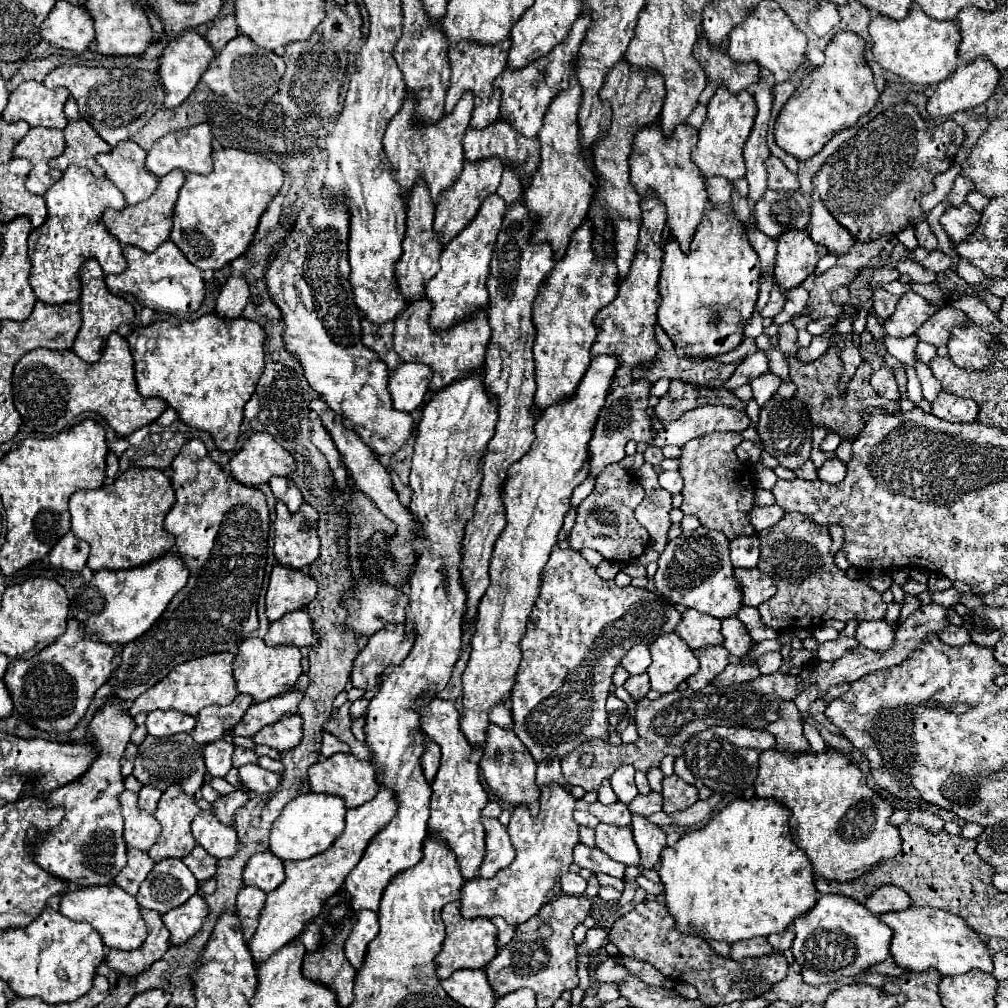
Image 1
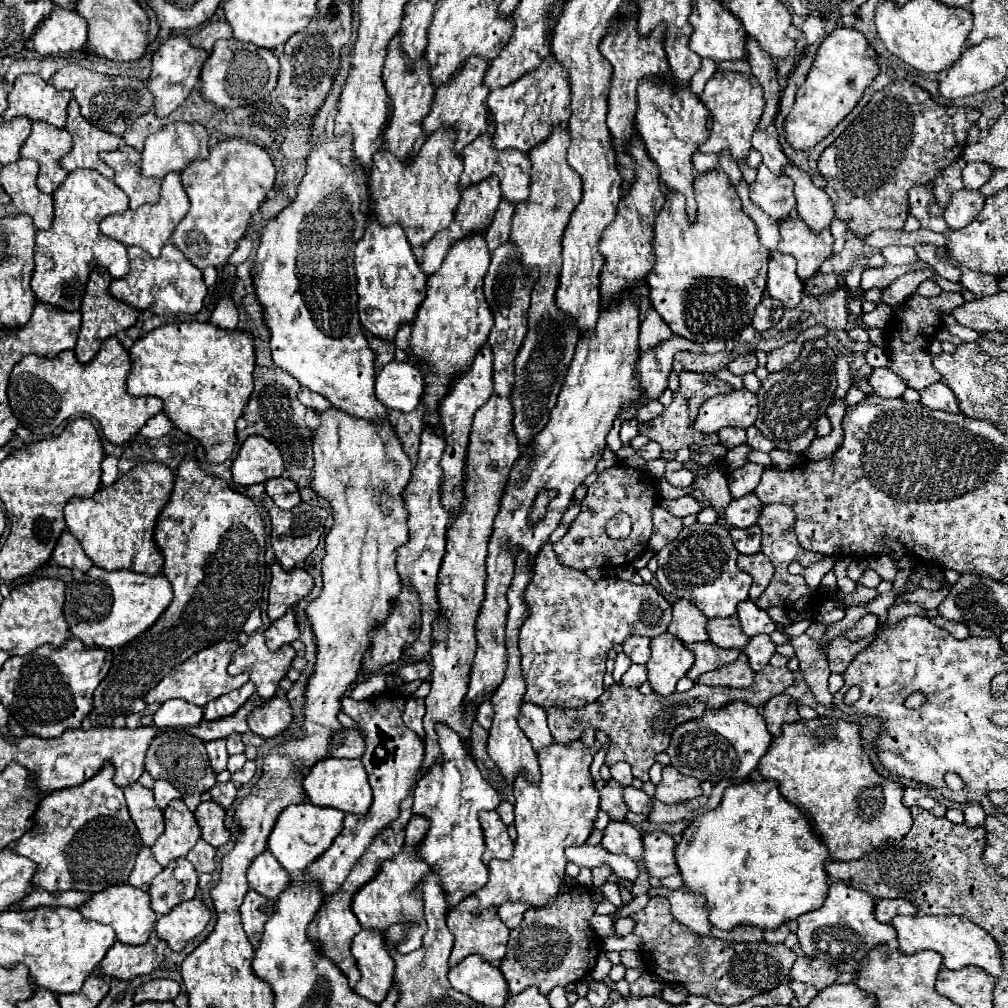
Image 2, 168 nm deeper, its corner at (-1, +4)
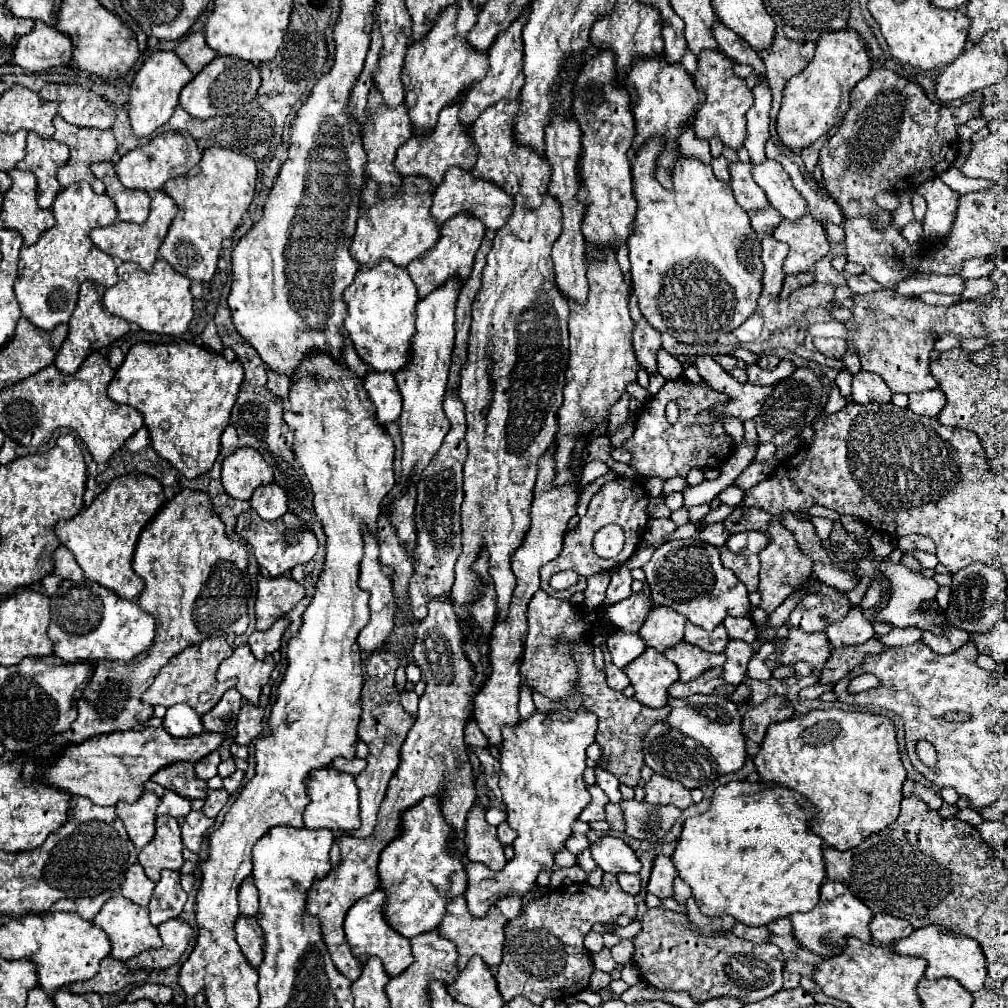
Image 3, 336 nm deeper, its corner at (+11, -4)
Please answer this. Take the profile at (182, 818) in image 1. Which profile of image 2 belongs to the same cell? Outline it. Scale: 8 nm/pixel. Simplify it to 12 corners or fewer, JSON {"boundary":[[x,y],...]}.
{"boundary":[[184,800],[164,808],[152,852],[162,866],[188,854],[200,826]]}

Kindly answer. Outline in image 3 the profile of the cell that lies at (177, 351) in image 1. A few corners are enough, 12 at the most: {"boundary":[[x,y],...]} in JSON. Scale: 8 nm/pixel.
{"boundary":[[140,342],[108,386],[186,478],[208,472],[244,370]]}

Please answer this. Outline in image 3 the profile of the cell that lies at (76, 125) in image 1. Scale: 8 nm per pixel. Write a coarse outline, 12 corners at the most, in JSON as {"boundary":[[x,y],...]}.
{"boundary":[[54,118],[54,140],[70,146],[58,170],[62,188],[88,182],[96,194],[104,184],[90,166],[116,158],[110,130],[78,128]]}

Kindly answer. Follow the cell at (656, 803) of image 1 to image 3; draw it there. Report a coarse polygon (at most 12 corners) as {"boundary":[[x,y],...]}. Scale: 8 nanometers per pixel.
{"boundary":[[606,804],[606,822],[624,832],[626,822],[618,804]]}

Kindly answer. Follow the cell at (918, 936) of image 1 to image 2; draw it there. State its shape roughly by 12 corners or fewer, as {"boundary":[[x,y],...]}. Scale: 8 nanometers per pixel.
{"boundary":[[904,916],[902,954],[934,950],[948,970],[1002,974],[998,944],[964,916]]}

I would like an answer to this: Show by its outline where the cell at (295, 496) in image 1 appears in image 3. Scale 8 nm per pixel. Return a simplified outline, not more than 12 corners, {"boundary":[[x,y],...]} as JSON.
{"boundary":[[278,484],[256,488],[252,508],[264,520],[288,512],[286,492]]}

